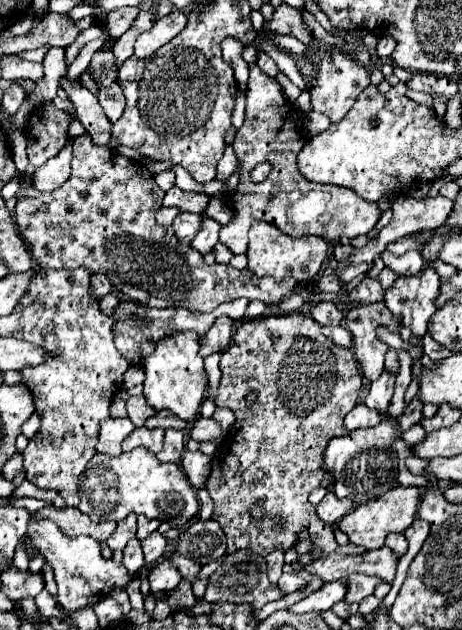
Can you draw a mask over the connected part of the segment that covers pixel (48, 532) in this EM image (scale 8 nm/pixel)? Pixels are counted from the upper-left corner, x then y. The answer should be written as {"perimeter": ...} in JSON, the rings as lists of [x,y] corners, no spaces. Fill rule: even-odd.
{"perimeter":[[[35,517],[29,519],[29,535],[35,541],[37,549],[43,553],[47,565],[53,567],[55,573],[55,583],[59,587],[57,593],[57,603],[65,611],[79,611],[85,607],[93,607],[97,601],[107,597],[113,589],[125,587],[131,581],[131,575],[123,565],[103,559],[101,557],[101,547],[93,537],[81,535],[81,537],[65,537],[59,527],[47,519],[35,521]]]}

